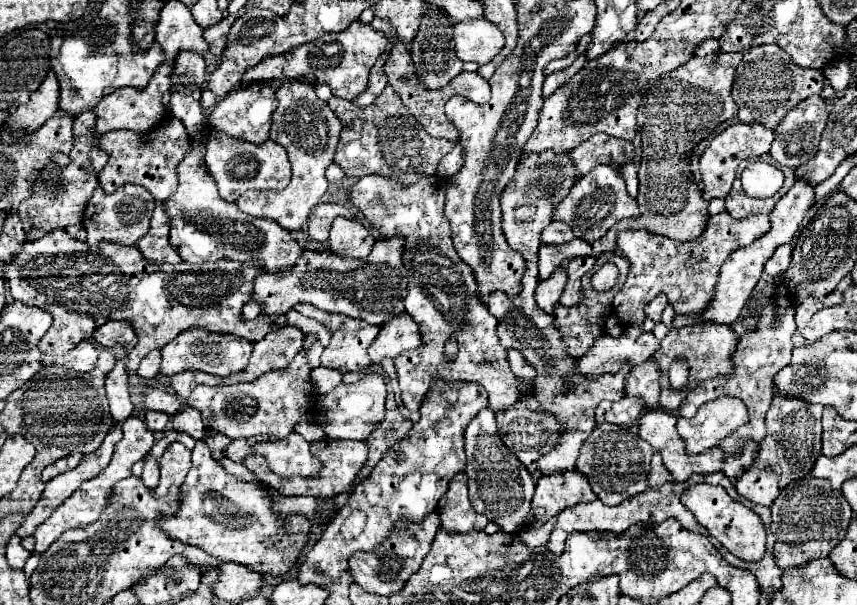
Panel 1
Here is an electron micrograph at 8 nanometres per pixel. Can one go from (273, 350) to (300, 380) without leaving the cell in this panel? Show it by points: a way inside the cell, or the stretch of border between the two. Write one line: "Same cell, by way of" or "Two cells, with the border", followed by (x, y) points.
Two cells, with the border (241, 383), (253, 382), (253, 380), (257, 380), (257, 378), (264, 376), (267, 372), (286, 368), (291, 363), (291, 360), (301, 351), (304, 333)

